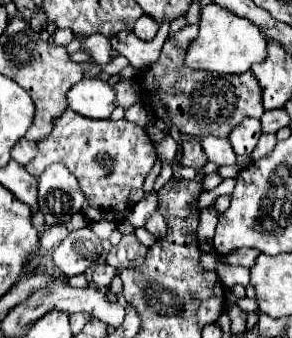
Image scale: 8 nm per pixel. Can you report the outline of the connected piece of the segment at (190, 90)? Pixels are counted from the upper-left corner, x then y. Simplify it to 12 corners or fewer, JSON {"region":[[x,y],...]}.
{"region":[[199,26],[181,28],[141,72],[145,102],[169,108],[181,134],[225,138],[261,118],[251,72],[183,64]]}

